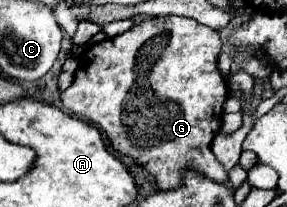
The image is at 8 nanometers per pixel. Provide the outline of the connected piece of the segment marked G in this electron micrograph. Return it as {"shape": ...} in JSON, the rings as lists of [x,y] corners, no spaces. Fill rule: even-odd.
{"shape":[[[155,16],[137,22],[121,36],[107,38],[91,44],[79,56],[79,68],[73,84],[61,92],[63,106],[97,128],[107,132],[111,146],[121,154],[127,154],[147,168],[161,190],[181,188],[185,170],[195,170],[201,176],[233,188],[225,166],[211,152],[211,142],[221,130],[223,104],[229,98],[225,78],[217,68],[217,56],[221,52],[219,34],[185,16]]]}

